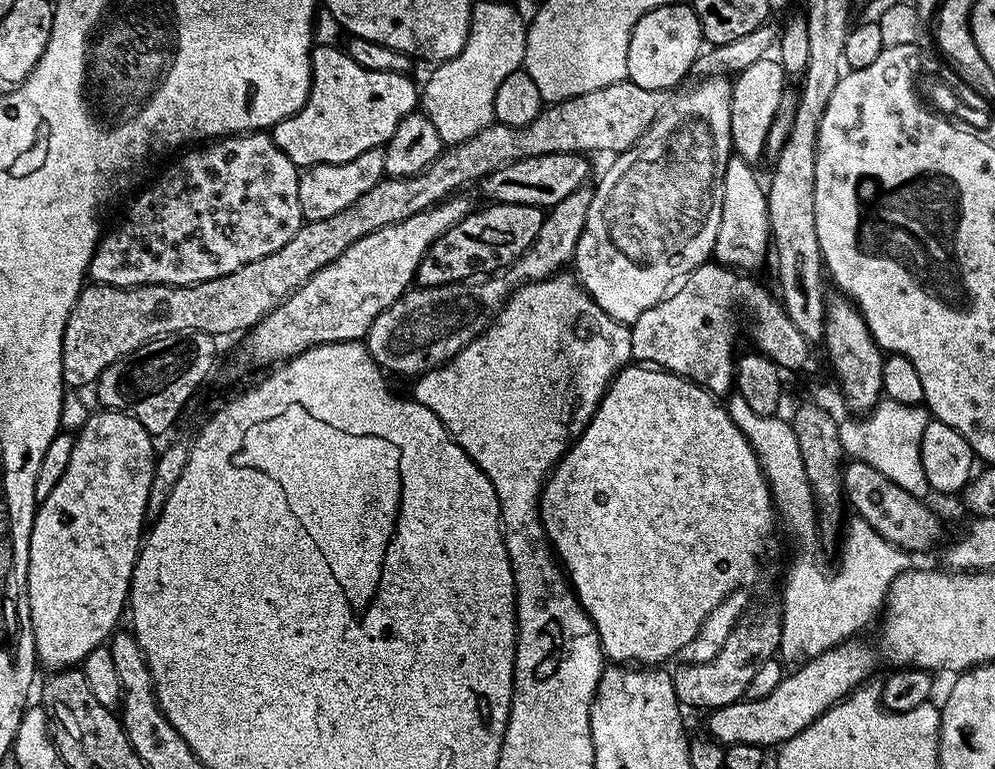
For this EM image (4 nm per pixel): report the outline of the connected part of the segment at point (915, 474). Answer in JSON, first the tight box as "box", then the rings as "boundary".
{"box":[862,399,930,498],"boundary":[[[881,399],[880,403],[863,417],[864,452],[862,459],[874,470],[882,470],[890,482],[902,486],[910,494],[921,498],[929,495],[926,474],[922,470],[922,430],[926,430],[930,419],[927,407],[920,404]]]}

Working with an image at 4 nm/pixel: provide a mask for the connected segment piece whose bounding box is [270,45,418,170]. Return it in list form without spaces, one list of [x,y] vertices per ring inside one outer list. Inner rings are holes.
[[[336,46],[313,47],[312,85],[306,102],[302,110],[271,128],[272,140],[278,146],[278,150],[282,150],[282,154],[286,154],[286,158],[290,158],[290,162],[294,162],[301,170],[315,164],[350,162],[350,158],[358,158],[358,154],[366,154],[366,150],[383,148],[394,134],[394,130],[398,130],[398,122],[417,111],[418,84],[411,78],[411,75],[403,72],[384,73],[382,70],[367,69]]]

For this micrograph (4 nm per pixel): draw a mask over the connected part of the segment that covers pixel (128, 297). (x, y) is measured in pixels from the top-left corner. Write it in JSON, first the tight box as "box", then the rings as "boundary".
{"box":[62,80,665,390],"boundary":[[[623,80],[614,86],[602,86],[602,90],[590,90],[581,96],[572,96],[561,104],[549,104],[526,126],[506,126],[495,122],[487,124],[474,138],[466,142],[458,142],[445,147],[426,170],[422,170],[413,176],[389,176],[378,182],[371,190],[366,190],[362,198],[350,202],[346,210],[338,210],[331,218],[321,220],[309,220],[301,224],[298,234],[274,250],[274,254],[266,254],[266,258],[254,258],[254,262],[246,262],[246,266],[238,266],[230,274],[222,274],[222,278],[210,278],[206,282],[198,282],[190,286],[174,286],[173,284],[147,284],[137,288],[119,288],[118,286],[106,286],[95,282],[89,283],[80,289],[78,298],[70,310],[70,318],[66,318],[66,330],[62,334],[62,370],[64,371],[65,385],[80,390],[83,384],[95,385],[100,379],[102,370],[114,362],[118,362],[124,356],[129,356],[134,350],[138,350],[143,344],[149,344],[157,336],[169,336],[175,332],[204,332],[213,338],[228,336],[231,332],[243,333],[254,327],[270,310],[274,310],[294,290],[298,290],[322,266],[330,266],[338,254],[342,254],[358,238],[366,238],[366,234],[374,234],[382,226],[390,226],[394,222],[402,222],[414,214],[418,214],[427,208],[434,208],[441,200],[447,200],[449,196],[464,190],[464,187],[473,180],[479,182],[485,176],[489,176],[494,170],[498,170],[504,164],[513,164],[519,160],[525,160],[531,156],[542,154],[562,154],[563,152],[578,152],[581,154],[593,154],[592,152],[612,152],[619,154],[625,152],[630,146],[650,130],[650,126],[665,111],[665,93],[658,90],[646,90],[638,86],[633,80]]]}

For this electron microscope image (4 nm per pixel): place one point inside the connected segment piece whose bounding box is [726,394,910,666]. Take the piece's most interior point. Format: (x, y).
(822, 609)

